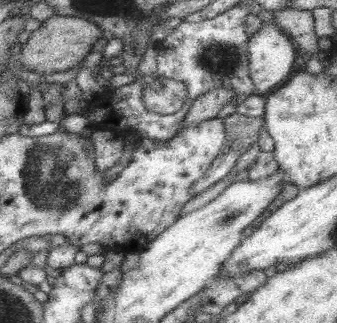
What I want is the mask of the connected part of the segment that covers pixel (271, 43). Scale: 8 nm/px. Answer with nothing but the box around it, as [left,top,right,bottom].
[248,24,294,94]

